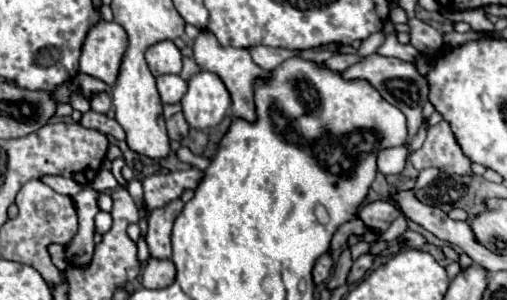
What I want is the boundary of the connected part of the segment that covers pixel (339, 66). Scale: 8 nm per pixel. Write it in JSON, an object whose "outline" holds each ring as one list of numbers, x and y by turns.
{"outline":[[332,55,330,59,324,61,324,67,330,67,330,71,344,71,346,67,358,63,358,55]]}

